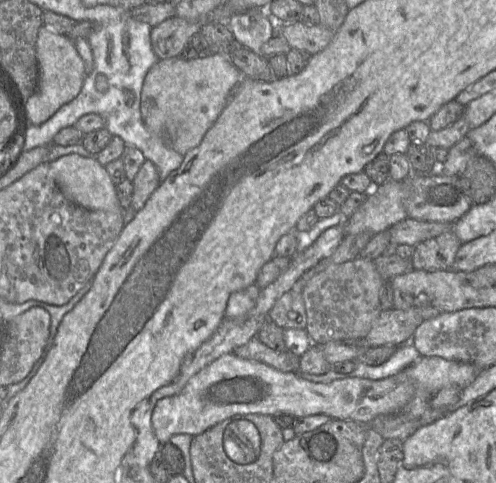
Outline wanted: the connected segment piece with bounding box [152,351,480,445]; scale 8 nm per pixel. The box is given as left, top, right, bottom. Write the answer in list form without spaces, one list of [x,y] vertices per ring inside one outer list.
[[[233,351],[220,356],[191,377],[177,395],[160,399],[152,413],[152,427],[161,445],[170,442],[170,438],[176,434],[199,435],[235,415],[264,414],[274,416],[285,413],[299,418],[324,414],[331,419],[351,420],[369,425],[379,416],[389,416],[401,412],[418,390],[435,394],[444,387],[452,385],[465,389],[473,383],[479,372],[480,370],[472,364],[448,361],[440,357],[421,357],[414,364],[381,380],[345,378],[330,383],[314,383],[304,379],[299,373],[282,372],[267,364],[240,358]]]

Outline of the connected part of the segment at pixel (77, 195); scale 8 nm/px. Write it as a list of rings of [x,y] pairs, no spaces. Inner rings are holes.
[[[69,154],[50,162],[50,173],[64,197],[78,206],[89,210],[121,213],[122,207],[105,166],[96,158],[85,158],[77,154]]]

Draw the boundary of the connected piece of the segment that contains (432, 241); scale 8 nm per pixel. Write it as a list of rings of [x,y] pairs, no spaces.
[[[452,230],[422,241],[413,247],[411,267],[425,271],[450,270],[461,244]]]

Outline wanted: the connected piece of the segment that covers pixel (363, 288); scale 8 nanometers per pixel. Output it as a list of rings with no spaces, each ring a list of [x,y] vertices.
[[[356,258],[342,264],[331,265],[315,274],[302,288],[306,310],[306,331],[313,344],[322,346],[330,341],[364,339],[377,321],[380,312],[380,290],[385,280],[376,270],[373,260]]]

